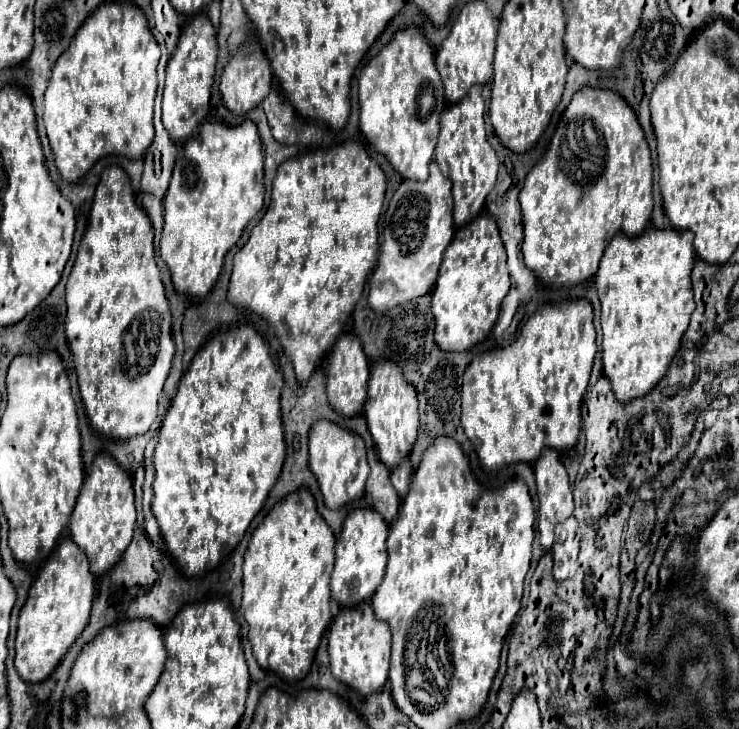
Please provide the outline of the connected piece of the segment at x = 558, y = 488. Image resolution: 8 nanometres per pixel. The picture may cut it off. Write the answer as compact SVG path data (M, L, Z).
M551 448L543 450L541 458L533 464L535 478L537 478L537 488L539 488L539 536L541 536L541 546L545 550L551 550L555 544L555 526L569 518L573 514L573 494L571 494L571 484L565 466L559 460L559 454Z

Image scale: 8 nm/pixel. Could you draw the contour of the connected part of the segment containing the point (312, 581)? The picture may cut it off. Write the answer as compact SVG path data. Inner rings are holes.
M309 490L289 494L265 516L255 528L243 562L243 604L241 612L249 624L249 642L253 656L263 670L271 670L287 682L295 682L307 676L319 642L331 622L331 590L329 574L333 572L333 546L335 534L325 526L325 520L315 508Z

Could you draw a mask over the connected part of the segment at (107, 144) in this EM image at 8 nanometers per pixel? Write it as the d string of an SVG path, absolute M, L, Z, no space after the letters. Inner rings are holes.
M107 2L83 22L69 50L65 50L53 66L53 74L45 90L45 130L55 166L65 182L77 184L93 168L93 164L107 154L127 156L131 160L145 154L155 136L153 102L157 90L157 62L159 44L147 26L145 14L137 6L127 2Z

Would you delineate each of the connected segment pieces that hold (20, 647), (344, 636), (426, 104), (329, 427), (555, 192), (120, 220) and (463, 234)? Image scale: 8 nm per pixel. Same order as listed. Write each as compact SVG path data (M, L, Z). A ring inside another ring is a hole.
M65 536L39 570L25 606L19 614L15 638L15 668L23 682L43 682L73 646L89 622L93 602L93 574L85 554Z
M361 602L355 608L343 608L329 628L329 658L333 676L357 690L361 696L379 692L387 682L389 654L391 654L391 630L387 622L375 618L371 604Z
M415 26L397 32L391 42L371 60L359 76L361 132L407 180L425 180L437 144L439 118L447 102L443 82L433 62L433 50Z
M315 422L313 430L309 432L309 470L317 476L325 506L329 506L331 510L359 500L365 492L365 480L369 476L365 442L357 434L333 422Z
M579 90L565 110L545 156L531 168L519 192L525 240L523 256L529 270L551 288L569 288L595 276L603 250L619 232L639 236L651 222L653 162L643 130L631 106L609 90Z
M111 166L97 184L89 228L81 240L79 254L67 282L65 302L65 334L73 352L77 382L91 428L97 434L117 440L145 434L157 418L163 384L173 364L175 342L171 338L169 302L155 262L153 226L145 210L137 206L127 174L117 166Z
M481 214L467 226L461 226L443 254L439 278L431 294L431 312L435 316L435 344L447 352L465 352L483 342L497 322L503 298L511 288L505 248L495 220Z

